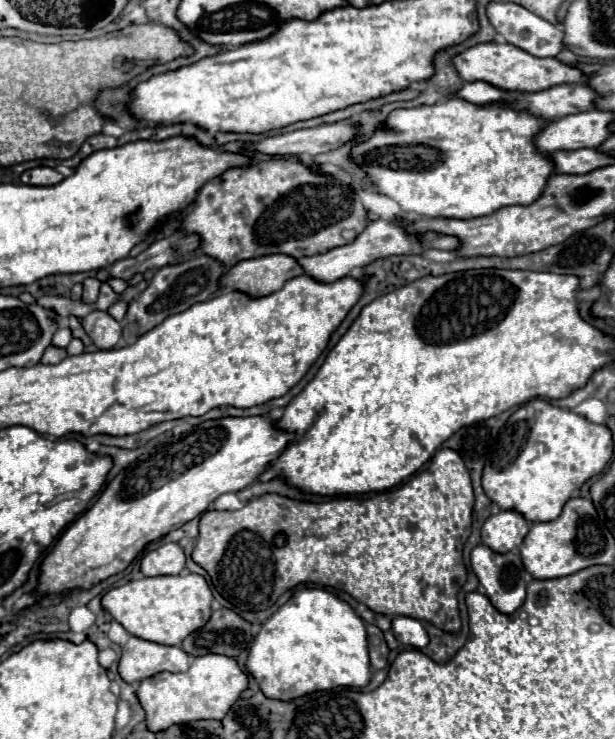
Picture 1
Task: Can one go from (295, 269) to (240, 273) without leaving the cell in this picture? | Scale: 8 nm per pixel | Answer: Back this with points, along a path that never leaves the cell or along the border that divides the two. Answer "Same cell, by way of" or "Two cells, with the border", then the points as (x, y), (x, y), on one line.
Same cell, by way of (287, 274), (262, 262), (240, 272)

